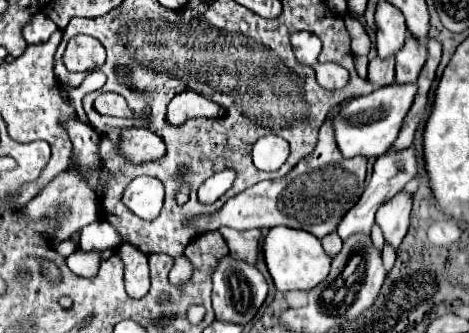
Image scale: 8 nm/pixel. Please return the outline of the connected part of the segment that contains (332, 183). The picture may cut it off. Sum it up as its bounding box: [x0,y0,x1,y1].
[193,100,367,238]

